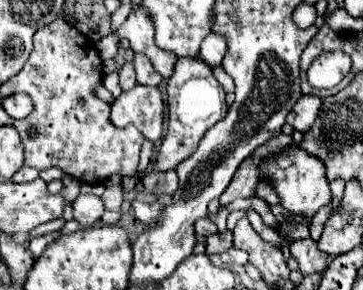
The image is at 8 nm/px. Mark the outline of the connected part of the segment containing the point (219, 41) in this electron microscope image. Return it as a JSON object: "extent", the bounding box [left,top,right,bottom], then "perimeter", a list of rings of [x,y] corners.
{"extent":[200,34,226,66],"perimeter":[[[210,34],[202,40],[202,46],[200,46],[200,56],[206,64],[210,66],[220,66],[222,58],[226,54],[226,38],[220,36],[220,34]]]}

